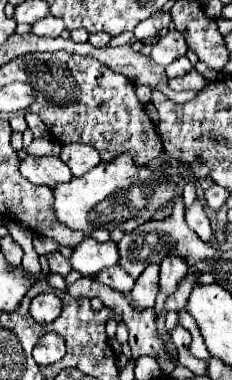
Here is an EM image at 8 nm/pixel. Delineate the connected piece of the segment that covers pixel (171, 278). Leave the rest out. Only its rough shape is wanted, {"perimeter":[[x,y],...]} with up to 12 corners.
{"perimeter":[[165,256],[161,266],[161,292],[155,310],[163,310],[165,298],[187,274],[181,256]]}

